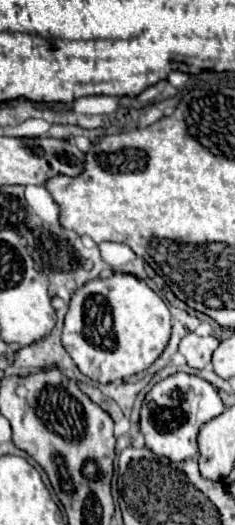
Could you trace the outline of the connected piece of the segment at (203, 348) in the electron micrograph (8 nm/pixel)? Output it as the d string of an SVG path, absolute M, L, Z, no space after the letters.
M190 332L182 338L180 352L186 356L188 366L202 370L210 364L210 356L216 346L218 346L218 340L214 336L202 338L202 336L196 336L194 332Z

